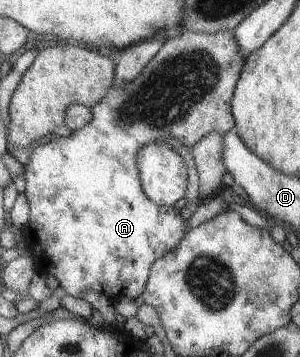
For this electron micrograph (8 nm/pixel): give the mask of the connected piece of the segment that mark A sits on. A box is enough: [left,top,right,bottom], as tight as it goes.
[22,30,243,301]

